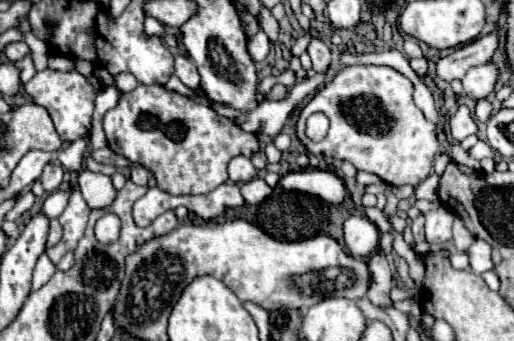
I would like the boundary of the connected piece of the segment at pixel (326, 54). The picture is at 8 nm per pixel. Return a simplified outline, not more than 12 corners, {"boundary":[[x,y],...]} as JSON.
{"boundary":[[315,37],[307,49],[313,71],[325,73],[331,63],[329,47]]}

